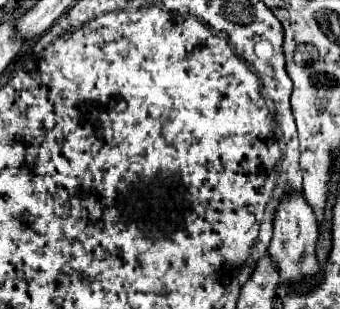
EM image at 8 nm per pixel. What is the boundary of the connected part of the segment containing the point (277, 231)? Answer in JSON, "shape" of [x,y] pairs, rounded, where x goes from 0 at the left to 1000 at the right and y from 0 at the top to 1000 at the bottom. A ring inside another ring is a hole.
{"shape":[[[847,618],[812,670],[806,767],[788,799],[788,812],[800,812],[800,838],[818,851],[818,877],[835,909],[882,909],[900,890],[935,883],[935,851],[924,825],[929,773],[935,773],[935,715],[918,670],[894,644],[894,625]]]}

